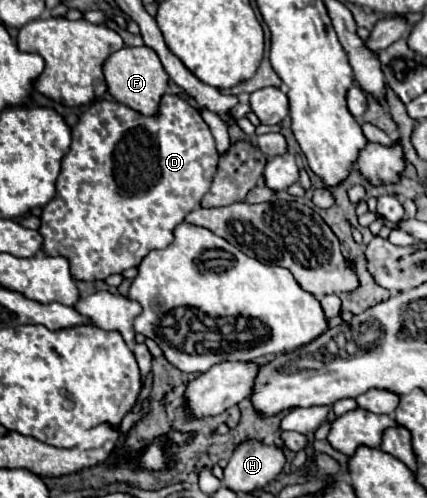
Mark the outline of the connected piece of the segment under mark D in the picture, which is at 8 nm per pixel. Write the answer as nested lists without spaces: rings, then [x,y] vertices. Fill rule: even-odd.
[[[166,93],[162,97],[156,123],[160,127],[158,135],[154,119],[146,119],[122,103],[100,99],[80,115],[76,127],[72,129],[72,145],[62,159],[62,171],[56,181],[58,187],[62,185],[62,195],[56,193],[54,199],[42,209],[38,233],[44,239],[42,253],[50,257],[64,255],[70,263],[74,281],[106,279],[108,275],[136,267],[148,251],[168,247],[174,239],[174,227],[182,223],[186,213],[196,209],[202,197],[208,193],[210,181],[216,173],[218,151],[214,137],[200,113],[178,95]],[[134,241],[140,247],[130,253],[130,243]]]

